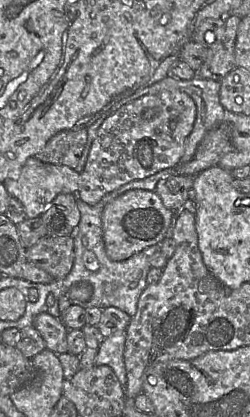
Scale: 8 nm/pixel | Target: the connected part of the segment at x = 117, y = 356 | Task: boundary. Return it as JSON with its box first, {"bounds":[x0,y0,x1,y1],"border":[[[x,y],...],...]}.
{"bounds":[95,330,127,389],"border":[[[125,330],[116,332],[101,342],[95,357],[95,365],[109,366],[114,371],[123,389],[127,383],[124,363],[125,342]]]}

